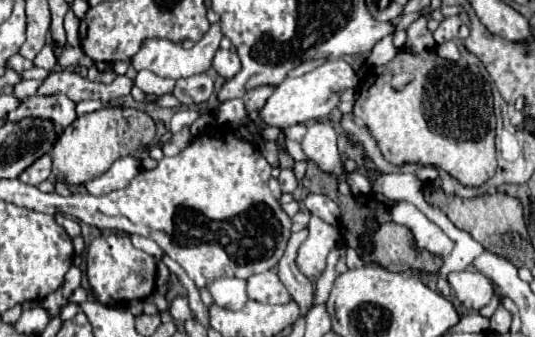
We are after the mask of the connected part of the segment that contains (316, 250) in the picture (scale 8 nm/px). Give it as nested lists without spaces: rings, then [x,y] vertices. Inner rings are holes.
[[[313,215],[309,221],[309,237],[299,247],[299,253],[297,253],[299,271],[309,279],[319,277],[325,269],[325,259],[333,249],[337,237],[339,237],[339,231],[333,225]]]

